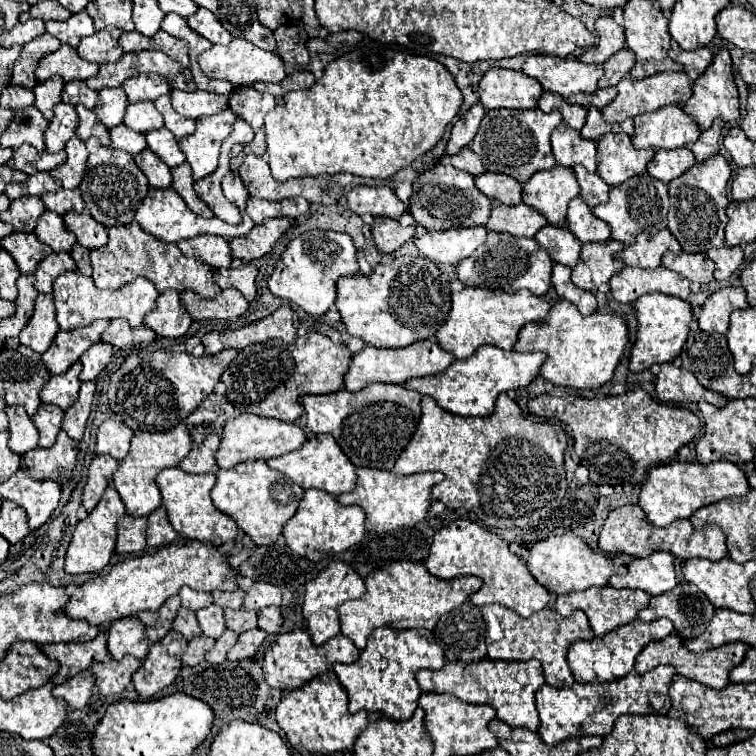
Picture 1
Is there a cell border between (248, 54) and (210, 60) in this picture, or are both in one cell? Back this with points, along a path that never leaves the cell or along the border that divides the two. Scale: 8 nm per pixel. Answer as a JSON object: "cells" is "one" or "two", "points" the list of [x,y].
{"cells":"one","points":[[230,61]]}

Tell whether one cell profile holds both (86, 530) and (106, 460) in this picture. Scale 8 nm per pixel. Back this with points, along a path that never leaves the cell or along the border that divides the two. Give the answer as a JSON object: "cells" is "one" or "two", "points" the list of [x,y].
{"cells":"two","points":[[89,512],[91,512],[97,506],[97,503],[99,503],[101,497],[103,496],[103,493],[105,492],[105,489],[110,484],[112,484]]}

